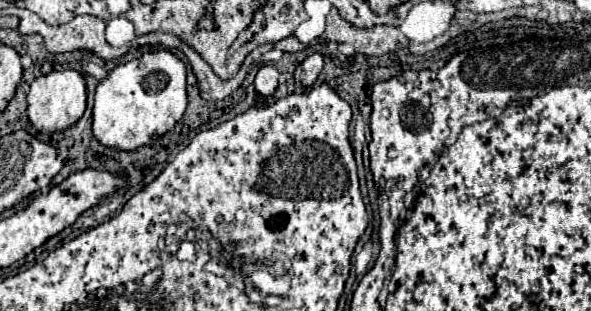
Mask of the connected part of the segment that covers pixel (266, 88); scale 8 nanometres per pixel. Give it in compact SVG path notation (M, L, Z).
M262 66L256 74L256 80L254 80L254 86L256 90L262 94L262 96L272 96L276 86L278 86L278 70L274 66Z

